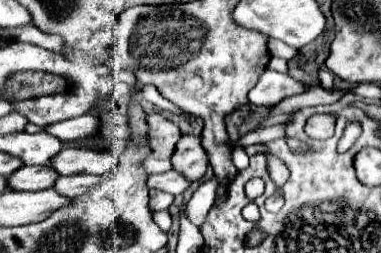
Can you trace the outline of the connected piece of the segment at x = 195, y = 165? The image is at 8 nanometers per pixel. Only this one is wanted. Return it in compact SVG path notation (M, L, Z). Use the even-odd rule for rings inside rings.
M182 135L182 139L176 145L176 153L172 155L174 169L178 173L184 173L190 181L202 179L208 167L208 157L202 147L202 139L196 135Z

